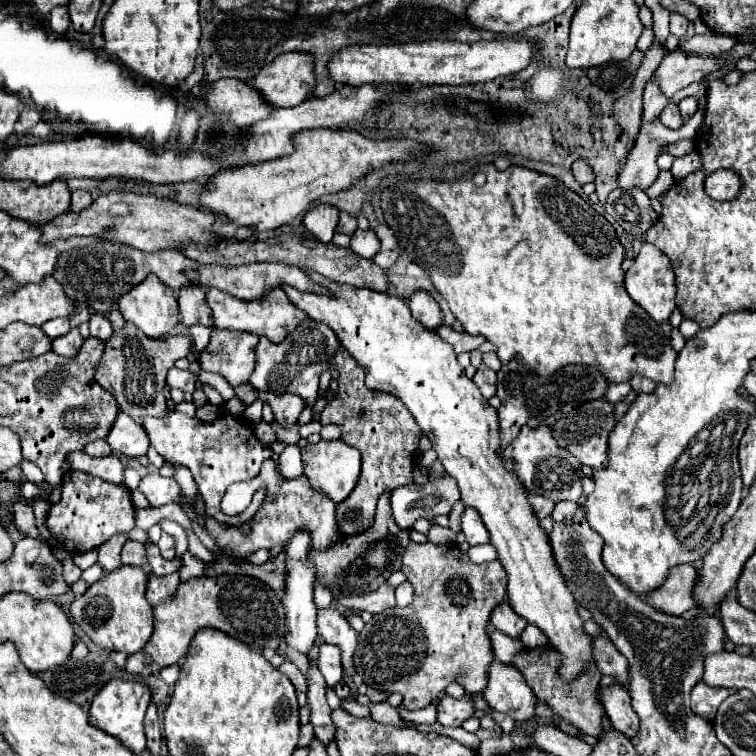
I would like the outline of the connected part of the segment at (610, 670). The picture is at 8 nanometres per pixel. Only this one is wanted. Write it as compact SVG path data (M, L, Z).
M593 638L593 656L601 674L613 676L615 682L621 682L621 686L629 688L629 662L613 646L613 642L603 638Z

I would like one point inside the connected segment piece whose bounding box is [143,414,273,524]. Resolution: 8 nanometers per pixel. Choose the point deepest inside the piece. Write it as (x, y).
(218, 453)

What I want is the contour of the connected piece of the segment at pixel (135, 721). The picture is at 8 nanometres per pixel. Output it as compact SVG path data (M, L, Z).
M109 680L93 698L89 708L89 724L105 730L107 734L119 738L125 746L129 746L135 754L141 754L145 750L145 730L143 730L143 718L145 710L151 702L151 692L145 684L133 682L133 680Z

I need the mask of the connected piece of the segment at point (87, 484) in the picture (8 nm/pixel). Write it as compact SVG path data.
M69 470L63 476L63 496L57 504L49 508L45 524L63 548L69 548L71 554L85 554L99 548L111 536L127 534L133 530L135 508L131 492L123 484L105 482L97 476Z

